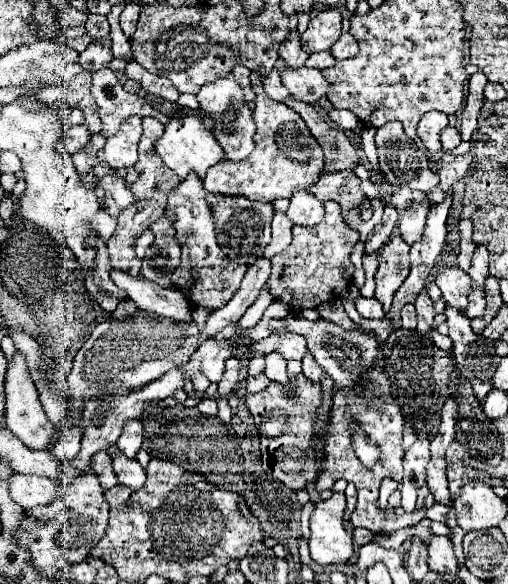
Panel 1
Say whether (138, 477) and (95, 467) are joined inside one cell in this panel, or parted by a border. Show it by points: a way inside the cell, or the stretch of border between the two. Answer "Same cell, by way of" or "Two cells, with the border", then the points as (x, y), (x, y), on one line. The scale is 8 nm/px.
Two cells, with the border (106, 451), (109, 454), (110, 460), (112, 461), (113, 473), (116, 475), (118, 485)

